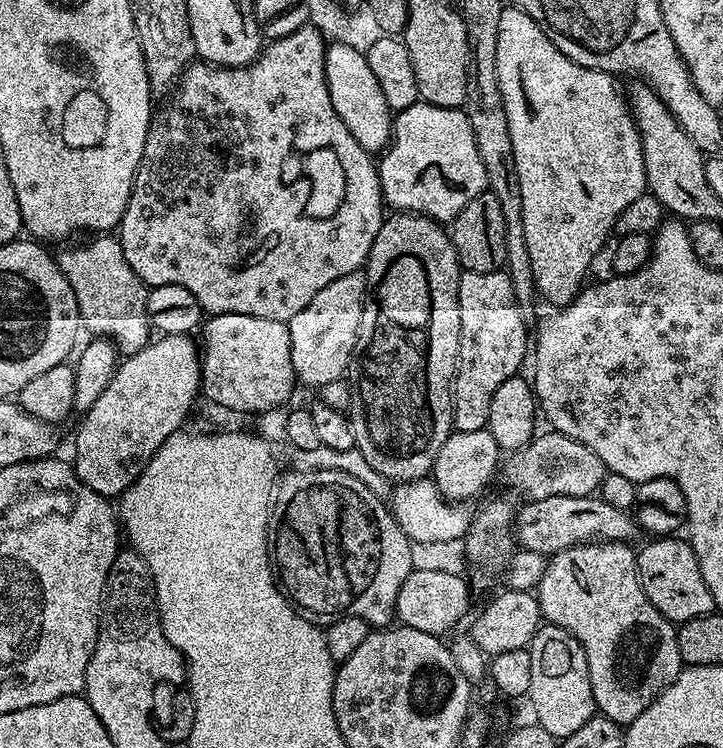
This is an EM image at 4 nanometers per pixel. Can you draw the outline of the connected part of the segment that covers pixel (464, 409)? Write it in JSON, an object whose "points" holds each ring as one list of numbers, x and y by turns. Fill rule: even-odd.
{"points":[[504,270,499,272,465,272,461,271,458,286,460,299,460,363,456,366,456,378,452,389,452,426,455,431,482,430,487,428,490,418,490,398,494,398,494,390,506,382,506,378,517,375,521,371,520,363,524,355,530,352,530,330,521,308,516,304,511,278]]}

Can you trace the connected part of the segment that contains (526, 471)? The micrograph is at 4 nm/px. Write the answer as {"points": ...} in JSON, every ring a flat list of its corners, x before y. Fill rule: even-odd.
{"points":[[555,430,541,431,525,448,503,461,502,476,516,492,528,500,555,496,592,496,606,475,604,463,592,450]]}

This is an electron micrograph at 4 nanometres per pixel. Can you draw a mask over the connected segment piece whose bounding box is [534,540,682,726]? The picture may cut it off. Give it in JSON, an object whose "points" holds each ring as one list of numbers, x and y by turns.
{"points":[[602,540,599,542,589,542,586,544,576,544,572,548,567,548,561,552,557,552,544,565,544,573,539,584,534,589,536,601,540,604,541,617,549,624,557,624,562,630,569,632,577,642,582,646,582,650,586,654,586,662,590,670,590,690,594,694,594,702,596,703,596,711,599,715,604,716,607,720,613,720,615,724,627,726,634,722,634,718,638,718,638,714,642,714,642,710,646,710,646,706,656,699,665,688,668,688,678,678,682,661,680,651,678,650,678,631,677,625,671,620,666,619,657,608,651,604,646,598,646,594,640,585,638,578,638,570,636,569,637,549,631,543,623,540]]}

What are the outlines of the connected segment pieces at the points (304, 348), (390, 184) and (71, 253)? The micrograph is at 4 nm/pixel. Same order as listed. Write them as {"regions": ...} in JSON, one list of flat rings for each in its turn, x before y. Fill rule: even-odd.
{"regions":[[[351,272,330,282,326,290,318,290,308,305,287,321,290,358,294,362,294,374,301,385,309,384,312,390,319,390,326,382,334,382,347,373,352,363,352,352,356,349,358,326,362,322,362,310,368,295,365,273]],[[417,102,414,106,395,113,392,143,379,157,378,171,380,189,389,209,396,212,418,212,441,222,455,220,456,215,466,206,466,202,478,198,478,194,488,188,486,169,479,158,478,144,467,112,423,102]],[[96,234,77,248,64,248,55,253,56,265,78,298,80,322,96,338,107,338,116,346,117,353,132,356,150,343,148,323,149,289,130,270,119,239,112,234]]]}

